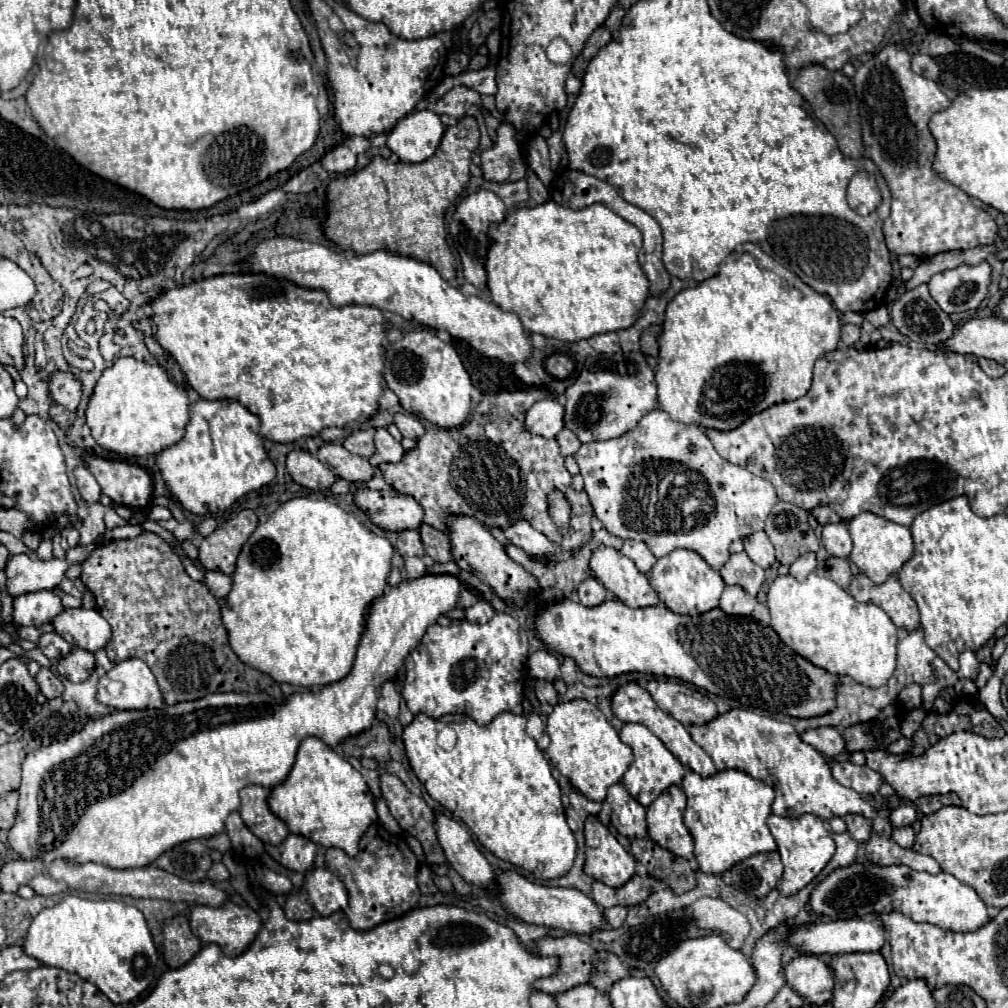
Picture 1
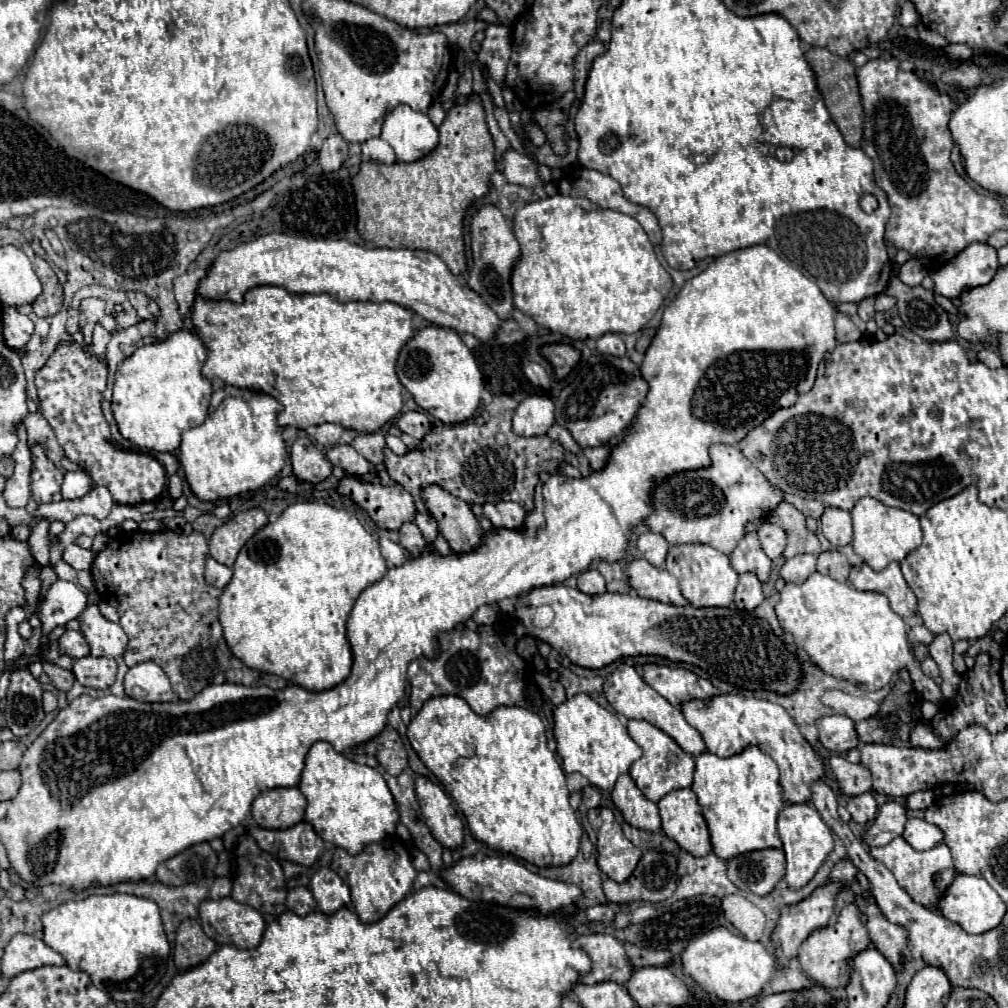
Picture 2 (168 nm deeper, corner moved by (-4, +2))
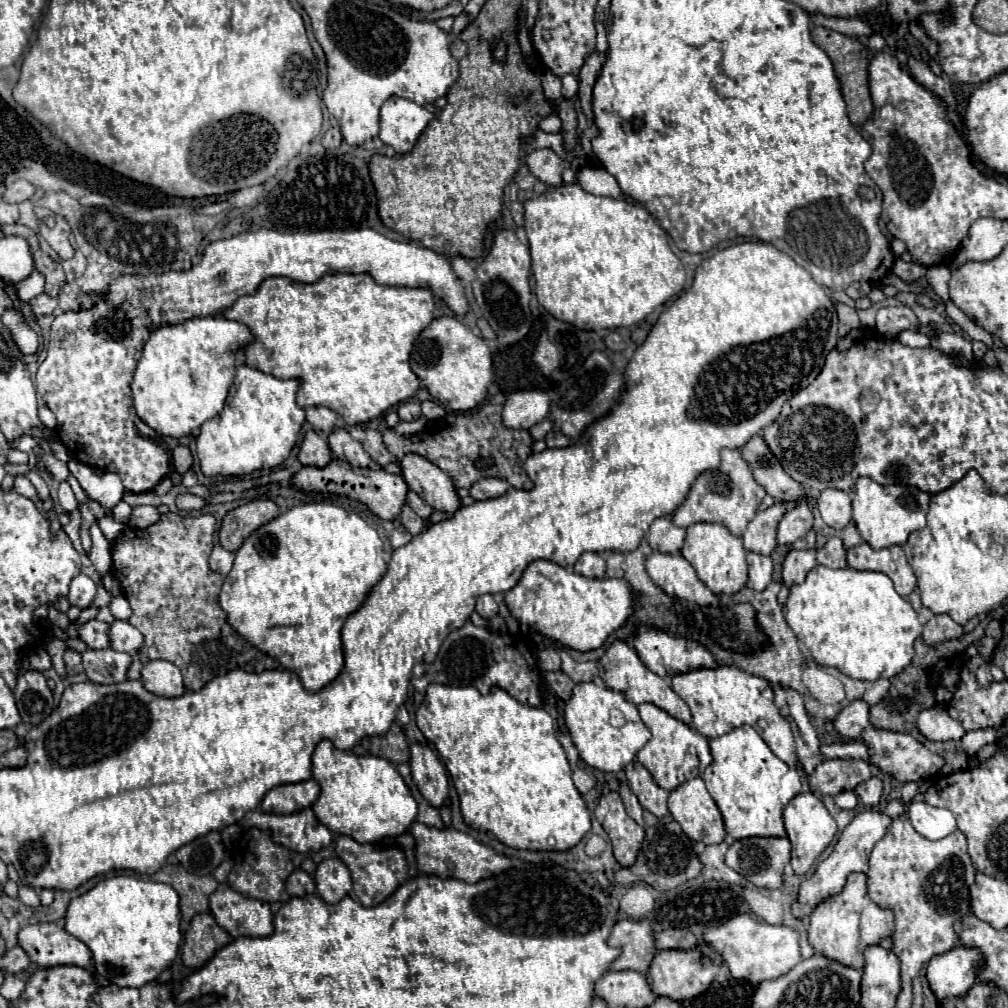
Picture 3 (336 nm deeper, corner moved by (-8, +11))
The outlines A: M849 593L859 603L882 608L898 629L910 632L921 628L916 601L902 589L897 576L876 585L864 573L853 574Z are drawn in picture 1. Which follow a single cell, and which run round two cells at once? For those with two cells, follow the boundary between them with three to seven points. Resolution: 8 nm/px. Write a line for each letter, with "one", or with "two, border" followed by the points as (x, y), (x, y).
A: one

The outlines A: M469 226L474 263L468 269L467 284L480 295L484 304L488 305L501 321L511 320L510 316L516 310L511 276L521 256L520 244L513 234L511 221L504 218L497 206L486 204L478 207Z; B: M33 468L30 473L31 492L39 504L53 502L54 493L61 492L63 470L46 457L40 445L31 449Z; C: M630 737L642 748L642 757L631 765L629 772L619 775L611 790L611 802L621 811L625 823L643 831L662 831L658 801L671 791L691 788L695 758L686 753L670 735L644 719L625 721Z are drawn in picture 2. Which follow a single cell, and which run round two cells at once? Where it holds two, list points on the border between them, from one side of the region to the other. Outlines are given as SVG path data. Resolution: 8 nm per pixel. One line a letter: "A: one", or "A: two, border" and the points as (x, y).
A: one
B: one
C: two, border (629, 772), (628, 774), (637, 788), (656, 804)

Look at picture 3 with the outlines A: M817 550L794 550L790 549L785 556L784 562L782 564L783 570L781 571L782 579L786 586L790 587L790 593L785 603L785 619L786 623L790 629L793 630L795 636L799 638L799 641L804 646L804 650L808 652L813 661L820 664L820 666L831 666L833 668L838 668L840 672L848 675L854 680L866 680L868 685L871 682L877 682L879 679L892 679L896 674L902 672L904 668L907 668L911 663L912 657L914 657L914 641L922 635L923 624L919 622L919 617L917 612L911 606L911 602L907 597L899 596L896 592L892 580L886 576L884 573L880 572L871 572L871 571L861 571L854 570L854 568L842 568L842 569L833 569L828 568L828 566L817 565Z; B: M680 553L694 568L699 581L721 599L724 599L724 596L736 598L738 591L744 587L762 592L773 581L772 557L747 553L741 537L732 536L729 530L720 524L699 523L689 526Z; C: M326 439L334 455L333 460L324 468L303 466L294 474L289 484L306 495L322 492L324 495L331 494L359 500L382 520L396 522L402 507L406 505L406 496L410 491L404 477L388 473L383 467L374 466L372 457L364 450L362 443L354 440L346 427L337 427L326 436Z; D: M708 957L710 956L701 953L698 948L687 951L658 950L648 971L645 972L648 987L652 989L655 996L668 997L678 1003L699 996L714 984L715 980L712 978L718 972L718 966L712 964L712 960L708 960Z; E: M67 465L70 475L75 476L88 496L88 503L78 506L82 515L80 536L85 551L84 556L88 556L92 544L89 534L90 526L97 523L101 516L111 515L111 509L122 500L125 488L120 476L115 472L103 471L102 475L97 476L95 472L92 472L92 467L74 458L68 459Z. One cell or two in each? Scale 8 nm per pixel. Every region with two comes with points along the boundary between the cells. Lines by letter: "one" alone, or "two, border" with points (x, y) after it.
A: two, border (817, 565), (802, 581), (794, 583), (791, 587)
B: two, border (746, 552), (746, 569), (746, 586)
C: two, border (334, 456), (339, 459), (345, 459), (355, 466), (373, 466)
D: one
E: two, border (88, 499), (94, 499), (110, 511)

